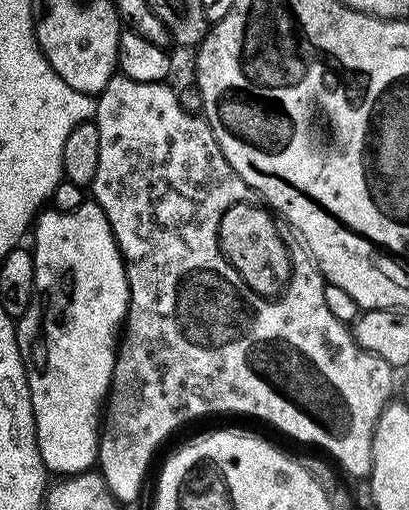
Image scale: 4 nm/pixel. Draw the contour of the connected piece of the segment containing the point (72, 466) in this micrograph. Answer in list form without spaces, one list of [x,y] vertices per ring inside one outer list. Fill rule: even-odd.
[[[84,204],[73,212],[47,208],[39,216],[33,245],[35,292],[29,308],[17,322],[19,351],[27,373],[37,444],[44,466],[55,476],[85,474],[96,465],[99,456],[101,411],[111,388],[117,339],[127,317],[131,289],[119,245],[99,206]]]

